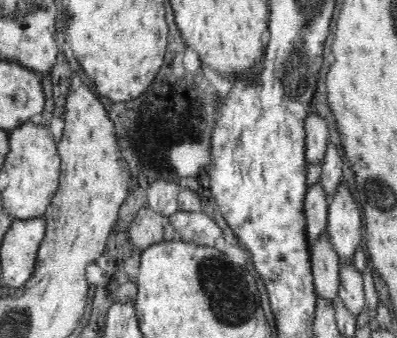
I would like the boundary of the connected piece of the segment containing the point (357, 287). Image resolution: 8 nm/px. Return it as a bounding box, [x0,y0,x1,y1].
[338,261,365,318]

